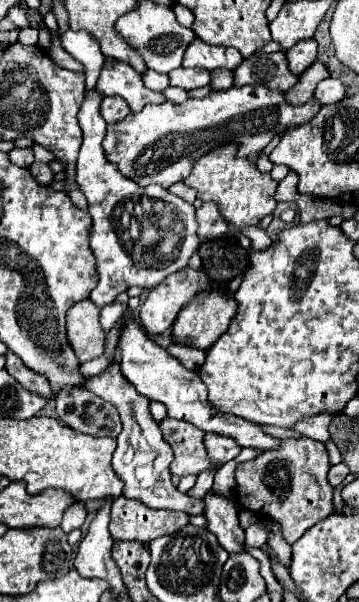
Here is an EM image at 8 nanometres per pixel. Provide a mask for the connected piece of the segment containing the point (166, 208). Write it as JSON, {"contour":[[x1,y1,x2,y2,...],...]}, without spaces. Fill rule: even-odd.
{"contour":[[86,90,84,102,78,112,84,142,76,166,76,184,88,200,88,212,94,228,90,238,90,250,96,258,100,274,98,286,92,290,90,300,102,308,110,304,120,292,130,286,154,288,168,274,188,266,190,256,198,250,200,238,196,232,196,208,178,196,172,196,160,186,142,188,136,182,122,176,116,164,106,160,102,138,106,134,106,122,100,116,102,92]]}

